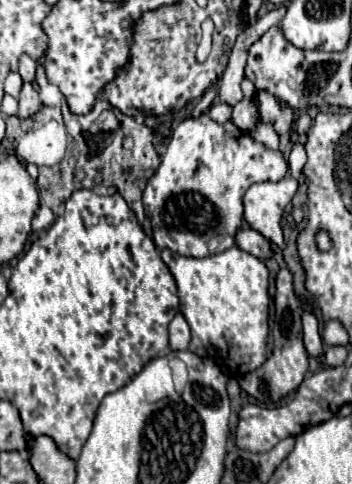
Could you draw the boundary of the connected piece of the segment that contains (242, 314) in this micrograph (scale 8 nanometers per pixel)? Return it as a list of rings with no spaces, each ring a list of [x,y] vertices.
[[[230,247],[224,253],[210,255],[204,259],[194,259],[194,257],[184,257],[178,255],[170,249],[162,249],[162,261],[168,265],[168,269],[174,275],[174,281],[178,285],[178,297],[180,297],[180,313],[186,317],[190,331],[192,331],[192,341],[190,341],[190,351],[208,357],[208,347],[212,347],[218,355],[218,359],[228,357],[228,369],[234,373],[248,373],[260,367],[268,355],[266,355],[266,337],[268,337],[268,269],[262,259],[256,259],[254,255]]]

